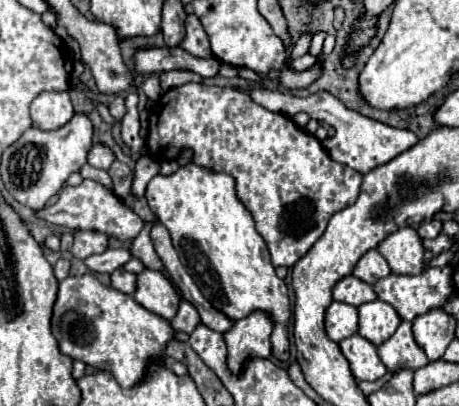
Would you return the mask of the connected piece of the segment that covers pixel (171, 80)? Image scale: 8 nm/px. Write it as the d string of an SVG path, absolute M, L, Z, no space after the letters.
M189 70L163 72L159 79L163 92L167 92L169 88L175 88L175 86L183 86L185 82L203 82L203 78L199 74L193 74Z

